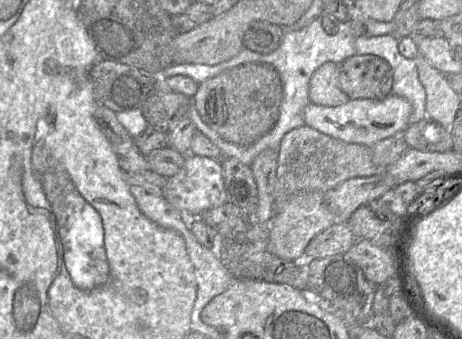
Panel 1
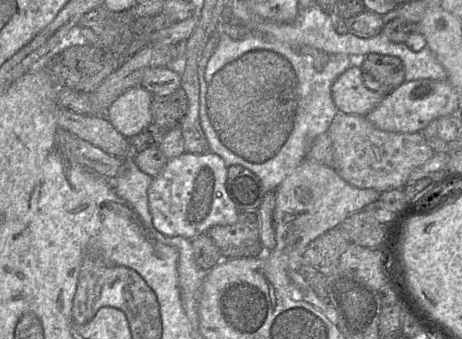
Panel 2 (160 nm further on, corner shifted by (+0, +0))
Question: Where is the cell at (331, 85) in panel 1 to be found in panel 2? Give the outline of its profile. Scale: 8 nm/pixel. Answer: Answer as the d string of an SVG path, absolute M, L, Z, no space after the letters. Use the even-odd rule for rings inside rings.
M354 63L333 83L331 95L339 113L366 116L388 94L372 91L364 85L363 73Z

